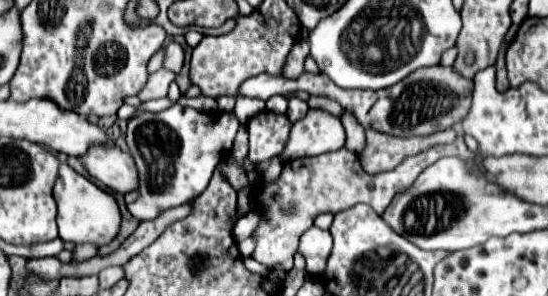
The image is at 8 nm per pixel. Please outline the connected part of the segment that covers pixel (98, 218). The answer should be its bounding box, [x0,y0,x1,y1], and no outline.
[54,163,122,247]

